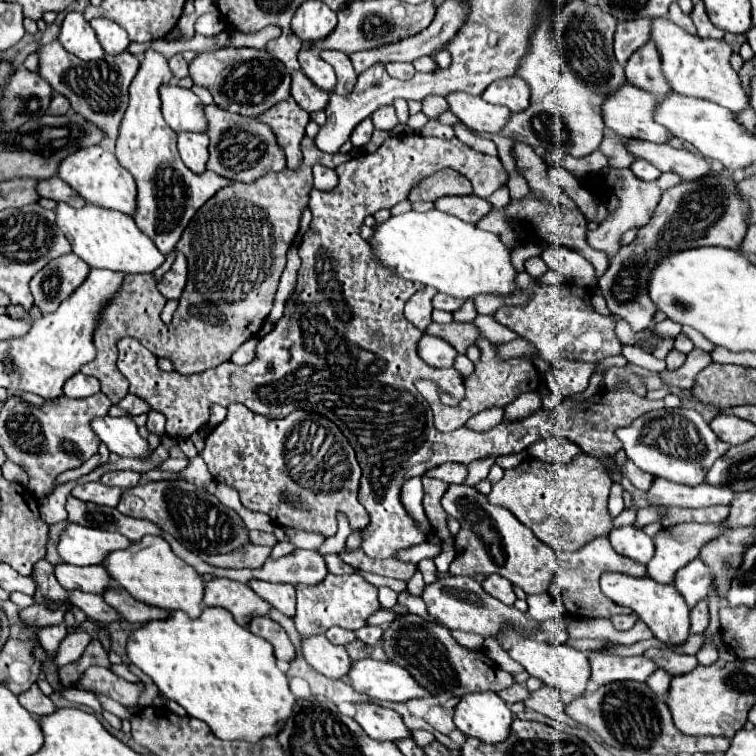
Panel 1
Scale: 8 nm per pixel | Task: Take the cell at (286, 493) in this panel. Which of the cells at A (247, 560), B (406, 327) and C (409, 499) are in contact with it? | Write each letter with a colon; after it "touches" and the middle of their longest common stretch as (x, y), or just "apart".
A: apart
B: touches (337, 428)
C: apart

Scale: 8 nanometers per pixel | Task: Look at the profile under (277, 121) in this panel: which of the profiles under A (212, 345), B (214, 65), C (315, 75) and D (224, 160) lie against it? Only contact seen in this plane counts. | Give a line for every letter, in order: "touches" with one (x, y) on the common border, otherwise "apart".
A: touches (301, 155)
B: touches (273, 106)
C: apart
D: touches (276, 139)

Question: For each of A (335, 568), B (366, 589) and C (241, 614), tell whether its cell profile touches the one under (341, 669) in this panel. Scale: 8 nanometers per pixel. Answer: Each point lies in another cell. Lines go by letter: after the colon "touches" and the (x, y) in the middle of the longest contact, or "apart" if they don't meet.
A: apart
B: touches (313, 635)
C: apart

